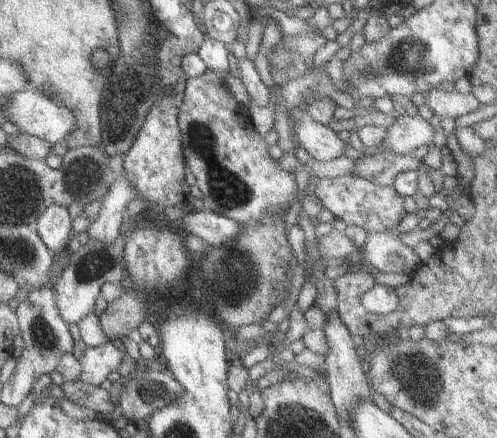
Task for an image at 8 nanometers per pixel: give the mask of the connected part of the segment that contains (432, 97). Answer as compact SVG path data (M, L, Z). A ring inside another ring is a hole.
M439 88L430 89L425 94L425 106L439 118L457 118L468 112L477 109L479 103L472 93L461 94L453 89L451 92L444 92Z

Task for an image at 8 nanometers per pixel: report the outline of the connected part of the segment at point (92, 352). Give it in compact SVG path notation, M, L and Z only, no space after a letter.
M107 341L96 347L85 347L77 358L79 380L83 384L97 386L105 380L109 372L123 370L125 351L116 342Z

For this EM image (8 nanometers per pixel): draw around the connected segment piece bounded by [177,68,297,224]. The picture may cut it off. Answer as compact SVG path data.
M206 68L199 76L187 77L177 108L177 128L185 164L201 192L198 207L239 224L259 216L287 213L297 198L293 173L273 162L267 153L265 137L252 129L247 108L233 100L216 71Z

